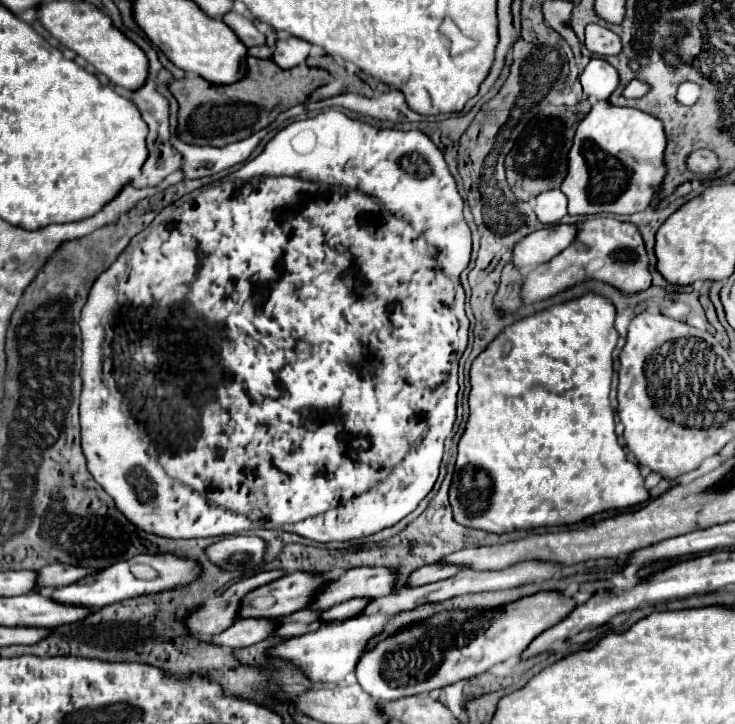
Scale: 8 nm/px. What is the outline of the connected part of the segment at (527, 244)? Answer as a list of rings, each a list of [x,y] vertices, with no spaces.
[[[557,224],[537,232],[531,232],[515,246],[513,262],[521,270],[531,270],[539,264],[549,262],[557,254],[561,254],[571,242],[575,242],[575,234],[579,232],[577,224]]]

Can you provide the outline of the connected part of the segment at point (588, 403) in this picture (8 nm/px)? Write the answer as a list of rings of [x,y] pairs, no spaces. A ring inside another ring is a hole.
[[[587,292],[577,300],[569,300],[563,304],[555,304],[547,310],[541,310],[533,316],[521,318],[501,330],[501,334],[473,360],[471,366],[471,392],[469,392],[469,420],[465,434],[459,440],[459,454],[455,464],[455,476],[449,490],[449,502],[453,506],[453,516],[459,524],[467,528],[479,528],[485,532],[513,532],[513,530],[527,530],[539,526],[559,526],[559,524],[573,524],[587,516],[593,516],[603,510],[611,508],[627,508],[649,498],[649,490],[645,488],[645,478],[639,472],[639,466],[633,464],[623,446],[617,442],[615,434],[615,414],[609,400],[611,390],[611,376],[613,376],[613,350],[617,346],[619,334],[615,330],[615,306],[599,294]]]

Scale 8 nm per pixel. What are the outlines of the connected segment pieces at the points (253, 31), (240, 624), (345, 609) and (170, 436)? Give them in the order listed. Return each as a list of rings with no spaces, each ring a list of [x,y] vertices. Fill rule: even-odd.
[[[229,12],[229,14],[225,14],[223,18],[221,18],[237,36],[239,36],[239,40],[245,44],[245,46],[261,46],[261,44],[265,44],[265,36],[255,28],[255,24],[249,20],[249,18],[245,18],[245,16],[241,16],[241,14],[237,14],[237,12]]]
[[[237,618],[233,626],[229,626],[225,632],[213,636],[213,644],[225,646],[225,648],[245,648],[251,644],[257,644],[265,638],[275,634],[275,620],[267,618]]]
[[[351,598],[347,602],[335,604],[333,608],[321,612],[321,618],[325,622],[343,622],[343,620],[359,614],[359,610],[363,610],[363,606],[367,606],[367,602],[371,602],[371,600],[369,598]]]
[[[329,110],[329,112],[323,112],[315,118],[289,124],[263,148],[263,152],[257,158],[249,160],[243,168],[239,168],[236,172],[213,182],[213,184],[207,184],[181,197],[175,203],[161,210],[156,216],[159,217],[159,221],[155,219],[148,226],[154,227],[149,232],[149,236],[139,244],[134,243],[127,246],[123,254],[118,256],[117,260],[95,280],[95,284],[89,290],[89,298],[81,310],[81,320],[79,320],[81,338],[83,338],[83,358],[81,358],[83,360],[83,366],[81,366],[83,390],[81,390],[81,408],[79,408],[81,410],[81,446],[83,446],[83,454],[87,458],[87,468],[89,468],[91,476],[113,498],[119,512],[131,524],[139,526],[139,530],[147,530],[151,534],[159,534],[165,538],[217,538],[217,536],[227,536],[227,534],[238,534],[245,530],[251,530],[251,528],[271,528],[271,530],[279,528],[285,532],[301,534],[301,536],[321,542],[321,544],[371,536],[387,526],[397,524],[401,518],[411,514],[417,508],[417,504],[431,492],[431,488],[439,476],[439,466],[441,466],[441,458],[445,452],[445,438],[451,434],[453,422],[457,418],[459,358],[467,348],[470,325],[465,312],[465,292],[459,282],[459,276],[469,266],[469,258],[471,258],[471,230],[463,218],[463,206],[465,206],[465,202],[457,190],[455,178],[449,172],[443,152],[429,140],[429,136],[425,136],[419,130],[401,132],[401,130],[373,128],[365,122],[347,118],[343,112]],[[211,386],[219,390],[219,394],[213,394],[213,398],[211,398]],[[211,400],[219,400],[219,402],[223,402],[223,406],[211,406]]]

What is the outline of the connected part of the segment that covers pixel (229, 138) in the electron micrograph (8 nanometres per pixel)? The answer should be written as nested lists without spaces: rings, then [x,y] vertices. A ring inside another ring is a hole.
[[[249,56],[249,76],[235,84],[211,84],[201,76],[187,74],[185,80],[171,82],[169,90],[179,100],[179,128],[177,136],[183,142],[197,146],[225,146],[249,138],[267,128],[281,112],[303,104],[313,90],[331,82],[327,70],[299,64],[283,70],[273,60],[259,60]]]

